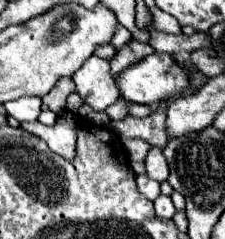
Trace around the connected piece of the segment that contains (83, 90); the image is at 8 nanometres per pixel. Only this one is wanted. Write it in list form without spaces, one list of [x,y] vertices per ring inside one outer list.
[[[90,56],[90,60],[72,76],[72,80],[76,84],[76,94],[96,112],[104,112],[118,100],[118,90],[114,90],[114,82],[110,82],[108,60]]]

